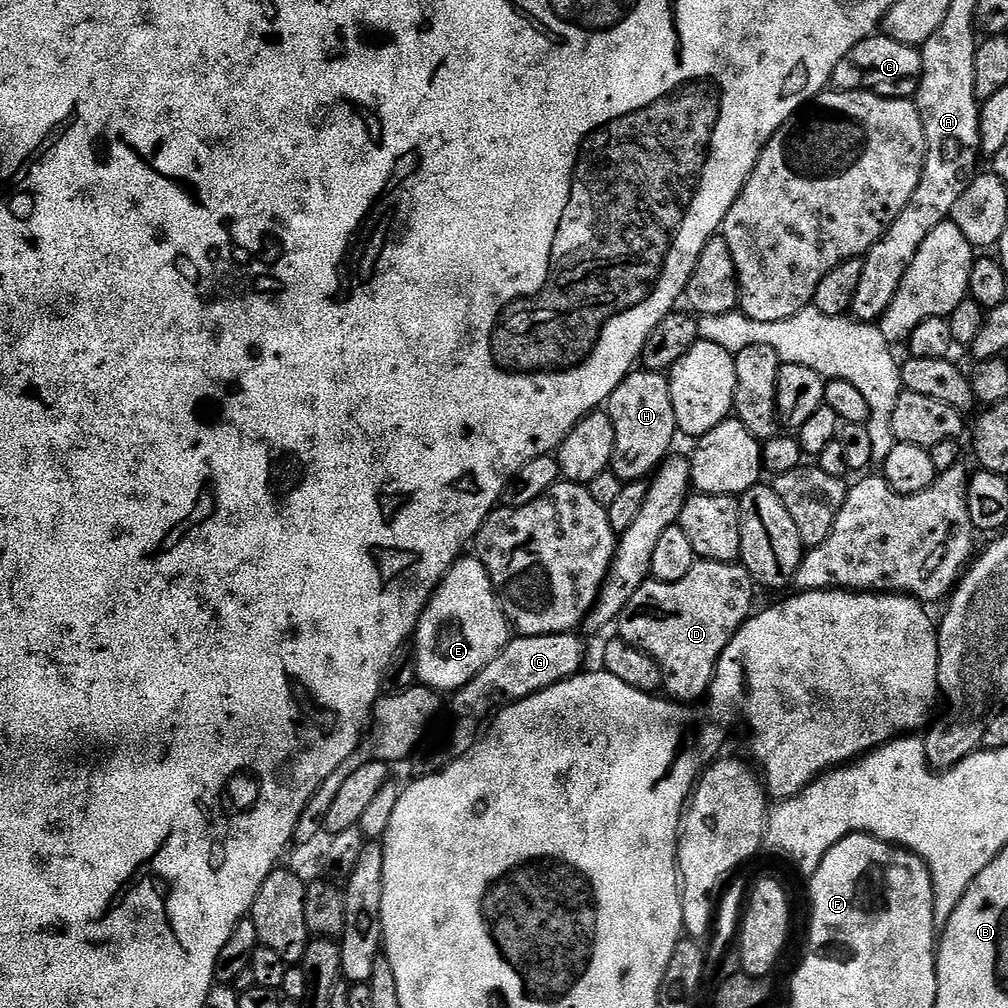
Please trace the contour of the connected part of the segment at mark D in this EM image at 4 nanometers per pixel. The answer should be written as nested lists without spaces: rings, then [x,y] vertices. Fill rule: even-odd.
[[[700,560],[692,567],[690,574],[686,574],[686,578],[678,578],[678,582],[669,584],[649,578],[622,610],[618,621],[619,639],[650,654],[650,658],[658,662],[664,679],[663,691],[671,699],[689,702],[688,700],[696,700],[699,696],[707,697],[721,654],[736,631],[753,615],[752,588],[754,589],[752,575],[739,562],[723,564],[713,560]]]

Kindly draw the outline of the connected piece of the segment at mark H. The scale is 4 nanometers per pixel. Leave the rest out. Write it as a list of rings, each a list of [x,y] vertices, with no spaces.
[[[647,370],[629,372],[618,390],[610,394],[606,411],[610,422],[614,422],[614,454],[610,471],[625,482],[651,477],[668,459],[673,451],[672,443],[678,437],[667,375]]]

